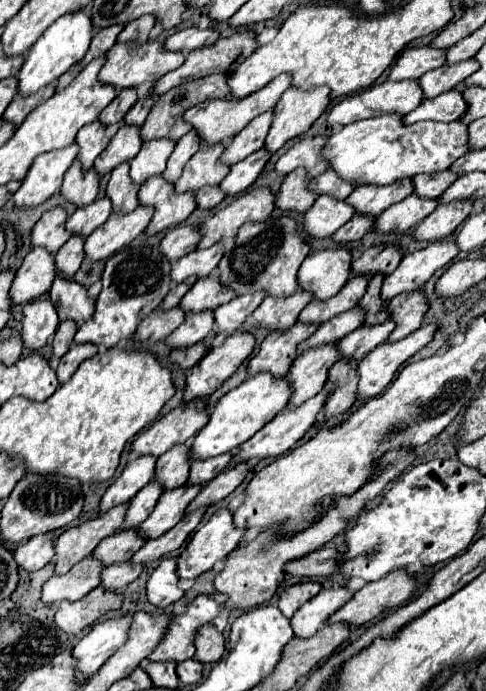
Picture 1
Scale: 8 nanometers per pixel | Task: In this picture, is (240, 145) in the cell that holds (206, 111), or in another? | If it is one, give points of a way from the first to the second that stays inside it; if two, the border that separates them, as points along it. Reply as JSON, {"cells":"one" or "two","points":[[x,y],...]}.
{"cells":"two","points":[[227,142],[233,139],[234,135],[240,134],[241,130],[244,130],[251,123],[251,120],[254,120],[260,113],[274,108]]}

